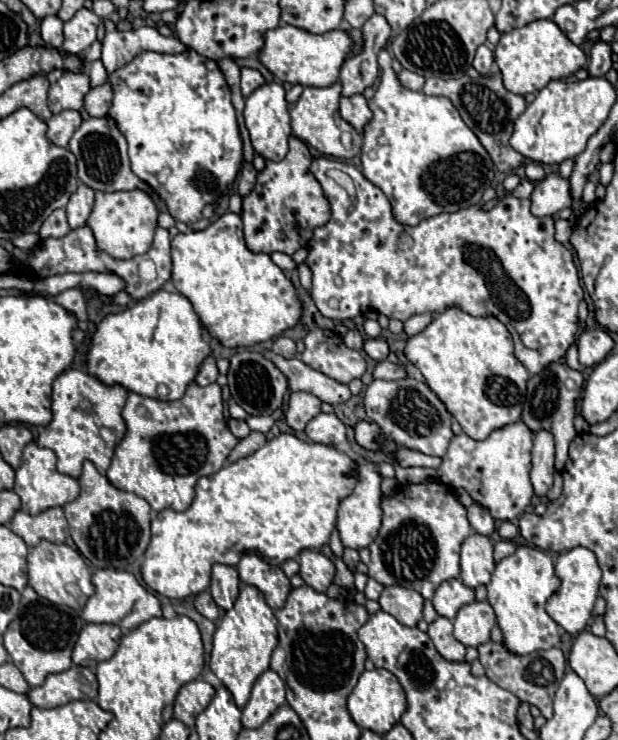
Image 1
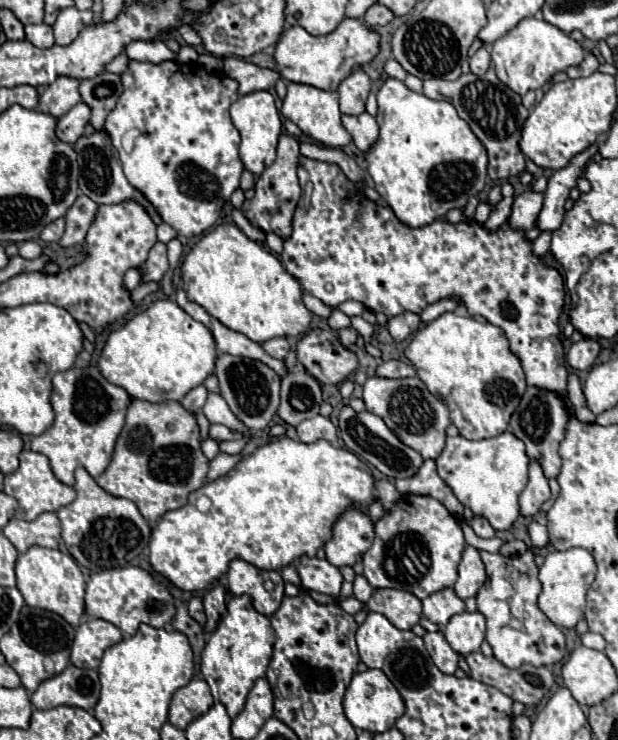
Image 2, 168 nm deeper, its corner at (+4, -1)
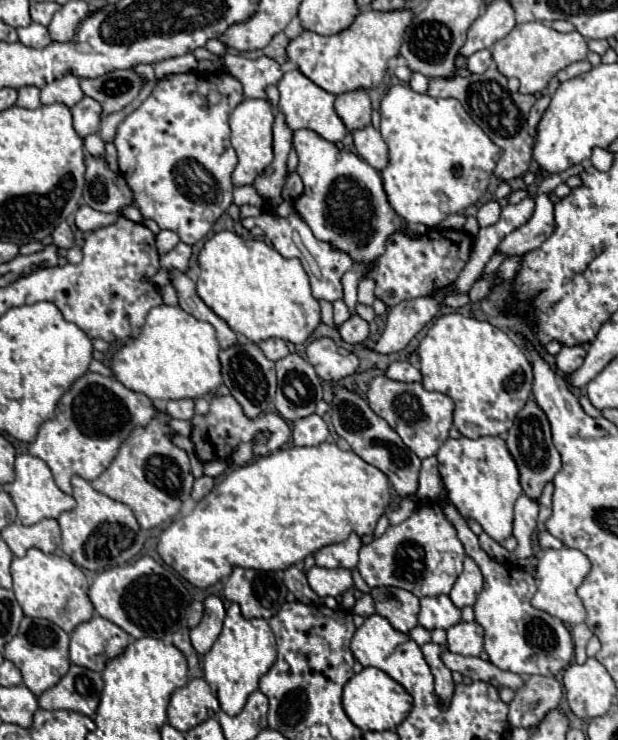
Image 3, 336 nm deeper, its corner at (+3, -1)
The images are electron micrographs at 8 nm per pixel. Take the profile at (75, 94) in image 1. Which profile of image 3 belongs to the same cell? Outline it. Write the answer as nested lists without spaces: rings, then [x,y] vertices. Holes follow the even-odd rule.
[[[67,73],[61,79],[55,79],[53,83],[45,85],[41,89],[41,103],[49,105],[49,103],[63,103],[67,107],[77,105],[83,99],[83,91],[79,87],[79,77],[75,77],[73,73]]]

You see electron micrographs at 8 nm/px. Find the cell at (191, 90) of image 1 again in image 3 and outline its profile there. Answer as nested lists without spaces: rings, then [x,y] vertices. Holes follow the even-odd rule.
[[[229,73],[169,75],[155,87],[151,97],[147,97],[143,105],[117,127],[113,145],[119,155],[119,171],[133,191],[135,205],[141,209],[145,219],[153,219],[159,229],[175,231],[187,245],[203,239],[233,201],[231,173],[237,165],[237,155],[229,141],[229,115],[243,99],[243,85],[239,85],[239,81]],[[211,89],[221,93],[217,105],[207,103],[207,93]]]

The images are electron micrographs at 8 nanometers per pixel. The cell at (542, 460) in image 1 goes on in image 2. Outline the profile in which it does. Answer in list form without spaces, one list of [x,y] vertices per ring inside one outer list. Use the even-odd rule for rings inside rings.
[[[530,461],[528,473],[530,473],[530,481],[526,489],[520,493],[520,513],[532,517],[540,511],[542,503],[550,499],[550,487],[546,475],[542,473],[542,465],[538,465],[538,461]]]

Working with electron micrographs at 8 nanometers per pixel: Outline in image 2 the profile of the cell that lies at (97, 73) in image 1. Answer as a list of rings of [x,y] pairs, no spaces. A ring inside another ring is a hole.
[[[120,53],[114,61],[110,61],[106,65],[104,71],[108,71],[108,73],[122,73],[122,71],[126,71],[126,65],[128,65],[128,57],[124,53]]]

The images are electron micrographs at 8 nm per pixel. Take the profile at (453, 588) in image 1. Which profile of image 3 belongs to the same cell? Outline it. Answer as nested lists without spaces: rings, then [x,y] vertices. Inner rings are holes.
[[[447,595],[423,597],[419,611],[419,625],[427,631],[449,629],[461,621],[461,611],[451,603]]]

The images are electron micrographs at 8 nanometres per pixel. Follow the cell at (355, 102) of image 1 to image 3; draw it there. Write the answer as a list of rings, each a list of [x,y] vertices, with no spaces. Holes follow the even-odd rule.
[[[365,127],[359,131],[353,131],[355,149],[359,155],[377,171],[383,171],[387,167],[387,145],[381,139],[381,133],[375,127]]]

